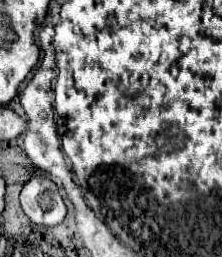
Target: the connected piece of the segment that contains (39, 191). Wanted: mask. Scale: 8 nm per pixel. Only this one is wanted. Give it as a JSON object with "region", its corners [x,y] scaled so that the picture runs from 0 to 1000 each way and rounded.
{"region":[[[135,693],[99,732],[90,794],[126,856],[171,879],[252,879],[297,840],[261,724],[216,693]]]}

